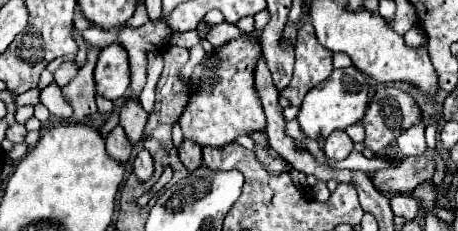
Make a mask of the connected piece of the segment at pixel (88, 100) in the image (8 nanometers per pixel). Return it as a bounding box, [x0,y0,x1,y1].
[63,50,97,122]

